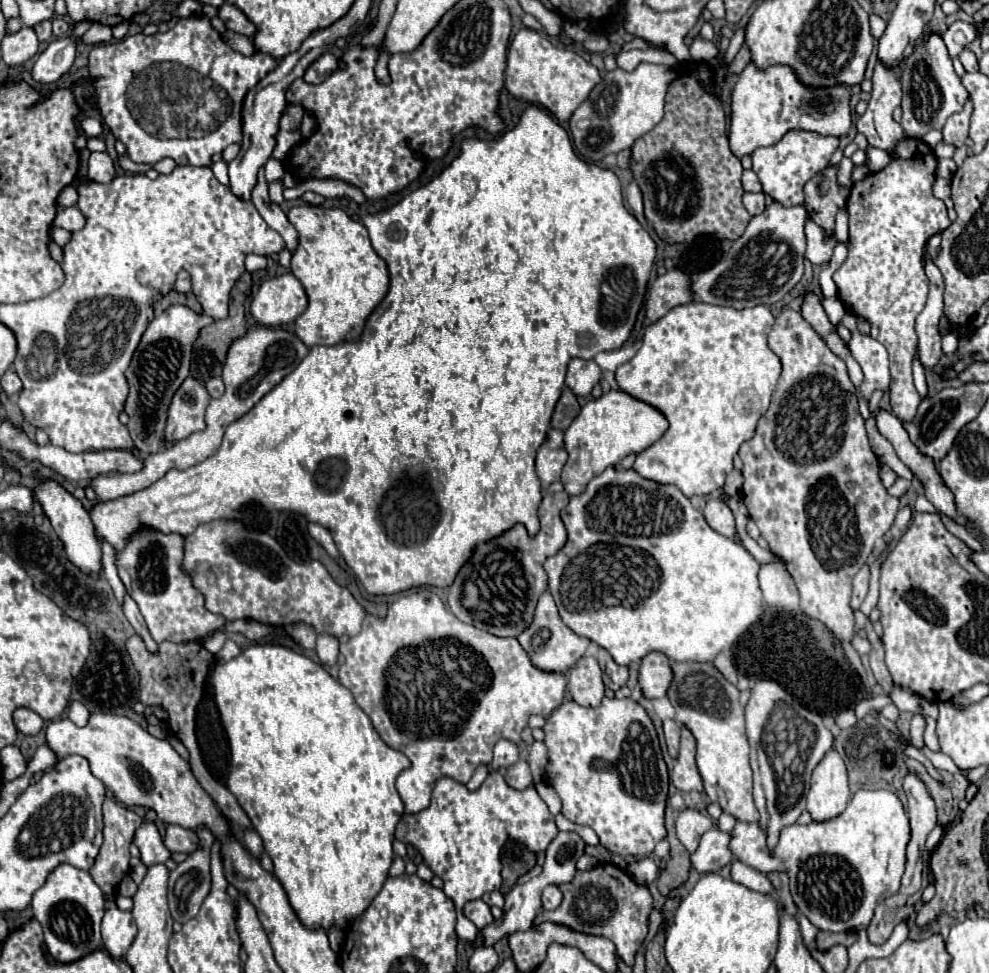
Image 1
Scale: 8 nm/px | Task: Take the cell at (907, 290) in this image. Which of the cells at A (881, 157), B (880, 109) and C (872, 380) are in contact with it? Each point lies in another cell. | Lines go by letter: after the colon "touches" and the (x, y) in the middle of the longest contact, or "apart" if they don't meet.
A: touches (884, 166)
B: touches (897, 144)
C: touches (888, 357)

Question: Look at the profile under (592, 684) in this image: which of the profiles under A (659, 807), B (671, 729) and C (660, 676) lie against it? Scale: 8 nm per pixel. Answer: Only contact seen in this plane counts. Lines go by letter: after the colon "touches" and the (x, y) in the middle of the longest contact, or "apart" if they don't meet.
A: touches (585, 706)
B: apart
C: apart

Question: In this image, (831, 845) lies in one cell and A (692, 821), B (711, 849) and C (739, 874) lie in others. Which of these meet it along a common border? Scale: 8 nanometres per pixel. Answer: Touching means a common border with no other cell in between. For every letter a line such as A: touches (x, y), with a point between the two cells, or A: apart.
A: apart
B: touches (729, 847)
C: touches (751, 866)

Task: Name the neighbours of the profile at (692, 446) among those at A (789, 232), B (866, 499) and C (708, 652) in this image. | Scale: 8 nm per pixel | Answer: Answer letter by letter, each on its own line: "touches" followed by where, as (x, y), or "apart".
A: touches (731, 306)
B: touches (774, 386)
C: touches (662, 483)

